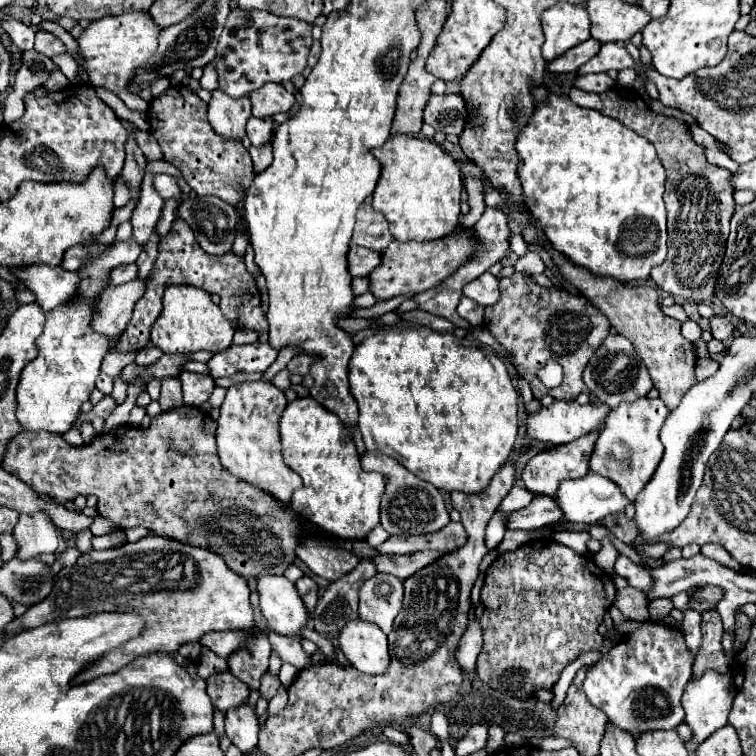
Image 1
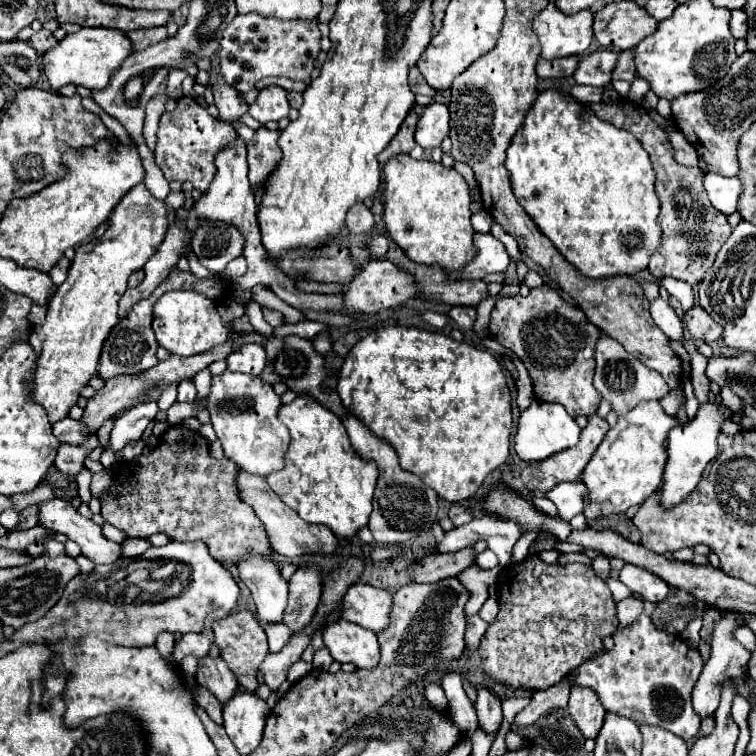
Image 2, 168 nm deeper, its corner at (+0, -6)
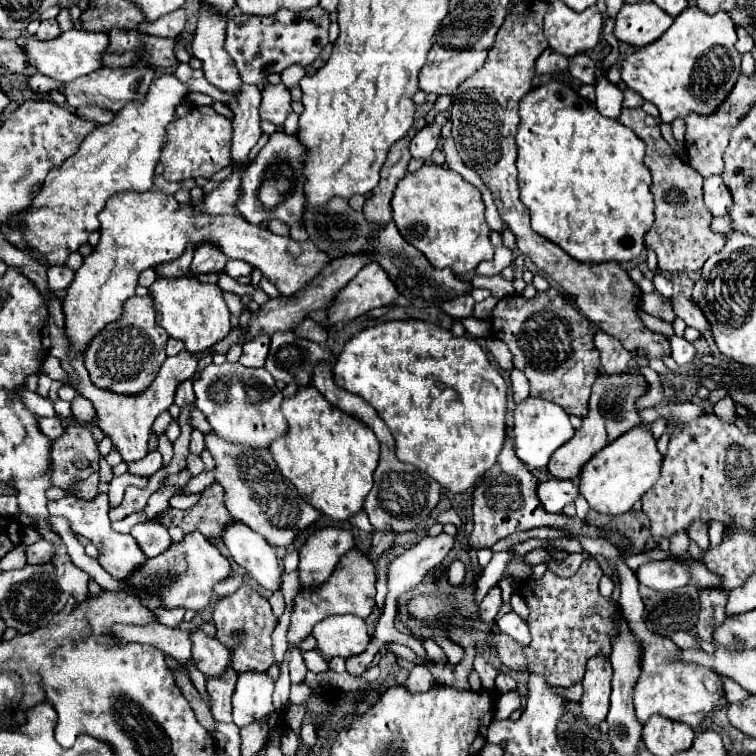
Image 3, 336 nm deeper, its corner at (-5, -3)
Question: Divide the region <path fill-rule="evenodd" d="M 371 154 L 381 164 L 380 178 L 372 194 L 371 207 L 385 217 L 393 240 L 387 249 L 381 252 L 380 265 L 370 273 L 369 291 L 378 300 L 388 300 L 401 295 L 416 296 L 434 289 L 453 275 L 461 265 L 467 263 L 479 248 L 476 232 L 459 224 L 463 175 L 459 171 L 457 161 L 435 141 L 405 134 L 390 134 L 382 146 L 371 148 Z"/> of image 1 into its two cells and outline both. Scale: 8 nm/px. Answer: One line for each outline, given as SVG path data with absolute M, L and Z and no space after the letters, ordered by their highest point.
M390 134L371 154L381 164L371 207L385 217L393 240L424 242L451 235L461 220L463 175L457 161L435 141L405 134Z
M460 224L451 235L431 241L419 242L392 240L385 251L381 252L381 263L370 273L369 282L373 295L378 300L392 299L401 295L424 293L444 282L457 269L467 263L478 251L479 239L473 229L466 229Z

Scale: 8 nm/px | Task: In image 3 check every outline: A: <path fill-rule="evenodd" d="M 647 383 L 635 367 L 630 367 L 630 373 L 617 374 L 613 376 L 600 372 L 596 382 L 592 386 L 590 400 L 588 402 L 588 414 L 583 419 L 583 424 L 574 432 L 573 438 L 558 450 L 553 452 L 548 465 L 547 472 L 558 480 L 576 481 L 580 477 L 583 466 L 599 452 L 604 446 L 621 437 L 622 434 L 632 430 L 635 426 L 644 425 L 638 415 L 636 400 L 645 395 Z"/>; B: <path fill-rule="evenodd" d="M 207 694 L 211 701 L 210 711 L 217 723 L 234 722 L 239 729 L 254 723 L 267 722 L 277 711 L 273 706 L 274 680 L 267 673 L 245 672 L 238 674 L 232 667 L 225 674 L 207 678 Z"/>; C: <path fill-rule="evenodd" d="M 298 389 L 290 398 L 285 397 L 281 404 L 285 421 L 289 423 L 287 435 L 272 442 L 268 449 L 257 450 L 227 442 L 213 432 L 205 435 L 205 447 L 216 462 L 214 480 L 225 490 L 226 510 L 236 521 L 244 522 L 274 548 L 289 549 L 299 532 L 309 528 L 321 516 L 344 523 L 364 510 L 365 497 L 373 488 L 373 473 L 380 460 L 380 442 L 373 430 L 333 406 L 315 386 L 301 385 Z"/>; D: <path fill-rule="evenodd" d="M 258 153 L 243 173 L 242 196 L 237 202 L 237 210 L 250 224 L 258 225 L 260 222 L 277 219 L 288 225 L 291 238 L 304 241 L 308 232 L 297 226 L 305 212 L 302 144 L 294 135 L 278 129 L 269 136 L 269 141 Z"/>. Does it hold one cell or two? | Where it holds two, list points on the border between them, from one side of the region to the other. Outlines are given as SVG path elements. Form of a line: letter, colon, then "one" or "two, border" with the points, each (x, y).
A: one
B: two, border (238, 674), (234, 690), (231, 694), (232, 721)
C: two, border (268, 448), (278, 470), (296, 488), (300, 495), (322, 515)
D: one

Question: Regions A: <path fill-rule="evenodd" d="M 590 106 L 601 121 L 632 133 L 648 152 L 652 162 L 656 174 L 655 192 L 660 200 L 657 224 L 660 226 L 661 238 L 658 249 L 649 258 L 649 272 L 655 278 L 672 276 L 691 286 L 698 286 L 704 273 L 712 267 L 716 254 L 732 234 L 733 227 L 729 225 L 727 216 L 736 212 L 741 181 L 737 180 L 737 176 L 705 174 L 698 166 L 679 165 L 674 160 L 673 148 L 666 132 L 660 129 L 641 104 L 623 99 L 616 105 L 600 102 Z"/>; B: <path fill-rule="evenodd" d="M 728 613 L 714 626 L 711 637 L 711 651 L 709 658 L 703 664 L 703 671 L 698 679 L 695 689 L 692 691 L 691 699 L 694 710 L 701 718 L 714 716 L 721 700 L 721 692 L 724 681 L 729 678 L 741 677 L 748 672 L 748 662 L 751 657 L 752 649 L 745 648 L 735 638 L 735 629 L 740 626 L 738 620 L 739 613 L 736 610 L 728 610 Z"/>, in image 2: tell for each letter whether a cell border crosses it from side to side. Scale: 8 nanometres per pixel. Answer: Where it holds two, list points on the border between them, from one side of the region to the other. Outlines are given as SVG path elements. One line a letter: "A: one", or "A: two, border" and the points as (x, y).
A: two, border (704, 173), (702, 184), (708, 202), (726, 216)
B: one

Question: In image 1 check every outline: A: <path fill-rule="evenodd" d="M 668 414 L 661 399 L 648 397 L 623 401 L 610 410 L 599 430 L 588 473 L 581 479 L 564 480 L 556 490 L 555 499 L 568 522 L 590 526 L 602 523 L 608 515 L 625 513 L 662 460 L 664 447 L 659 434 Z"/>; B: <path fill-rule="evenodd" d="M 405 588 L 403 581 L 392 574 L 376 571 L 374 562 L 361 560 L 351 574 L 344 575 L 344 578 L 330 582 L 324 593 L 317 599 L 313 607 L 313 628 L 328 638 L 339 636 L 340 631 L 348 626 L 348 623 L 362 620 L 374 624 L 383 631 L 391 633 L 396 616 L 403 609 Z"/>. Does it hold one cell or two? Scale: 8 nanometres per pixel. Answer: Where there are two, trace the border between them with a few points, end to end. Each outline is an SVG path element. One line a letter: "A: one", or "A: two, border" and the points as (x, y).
A: two, border (589, 470), (609, 478), (632, 501)
B: two, border (376, 571), (359, 587), (357, 607), (359, 619)

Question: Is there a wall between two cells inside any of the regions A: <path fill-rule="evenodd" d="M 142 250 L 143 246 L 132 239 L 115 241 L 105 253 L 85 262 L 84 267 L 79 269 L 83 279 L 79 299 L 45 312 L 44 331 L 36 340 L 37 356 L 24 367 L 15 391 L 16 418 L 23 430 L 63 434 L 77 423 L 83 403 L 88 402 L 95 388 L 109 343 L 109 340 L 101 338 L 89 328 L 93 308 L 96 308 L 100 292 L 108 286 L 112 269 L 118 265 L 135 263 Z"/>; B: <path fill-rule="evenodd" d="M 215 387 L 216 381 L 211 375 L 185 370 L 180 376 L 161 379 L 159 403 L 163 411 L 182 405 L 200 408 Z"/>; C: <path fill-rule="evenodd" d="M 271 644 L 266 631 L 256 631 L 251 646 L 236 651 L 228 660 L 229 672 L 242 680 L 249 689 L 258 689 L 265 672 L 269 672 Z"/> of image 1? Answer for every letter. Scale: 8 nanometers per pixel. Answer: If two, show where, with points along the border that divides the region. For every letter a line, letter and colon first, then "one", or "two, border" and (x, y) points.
A: one
B: two, border (179, 376), (182, 400), (185, 404)
C: one

